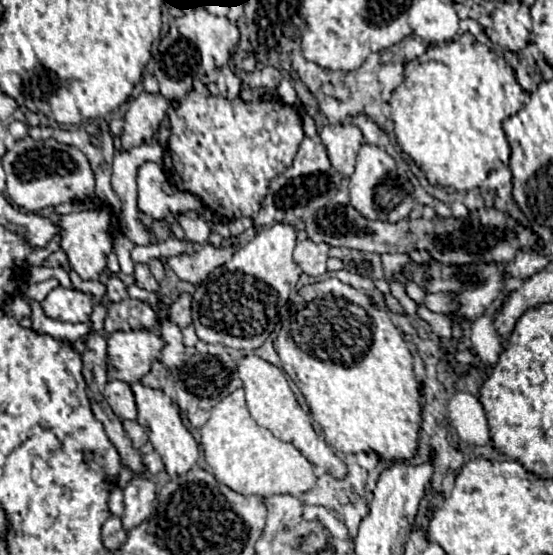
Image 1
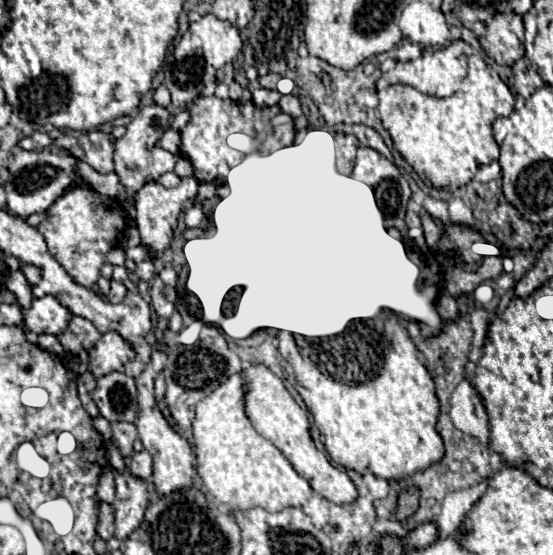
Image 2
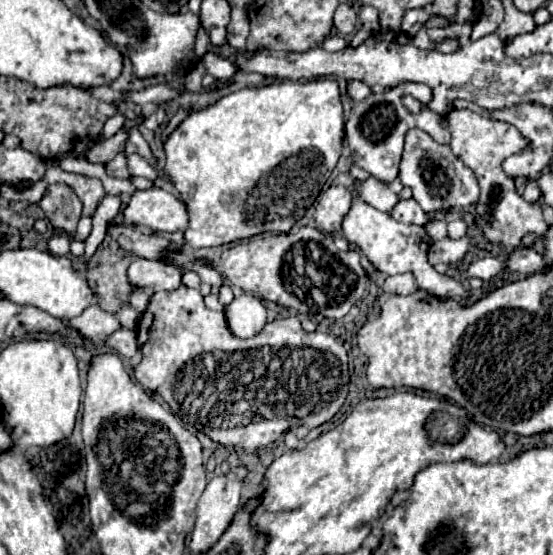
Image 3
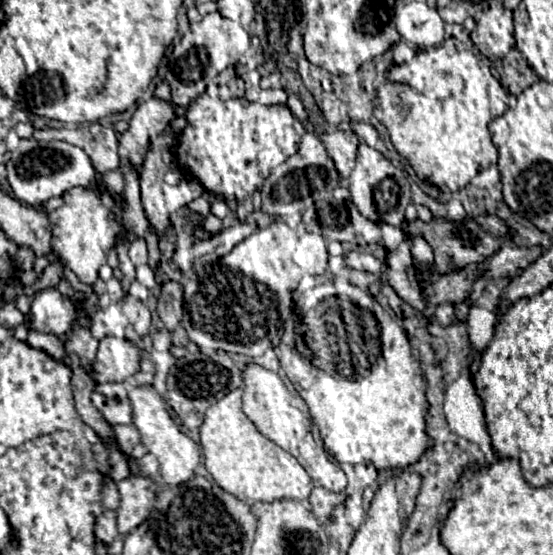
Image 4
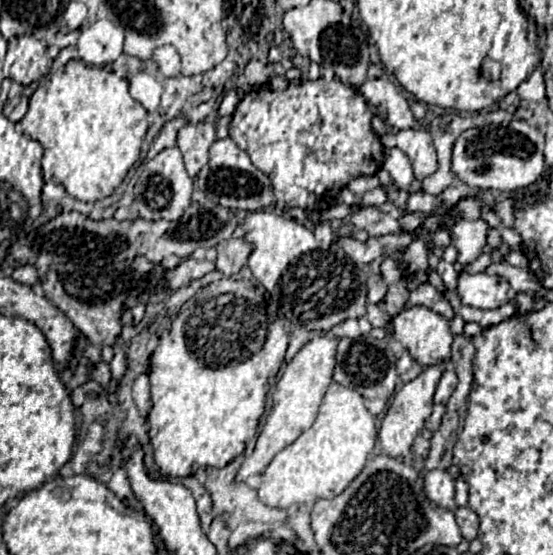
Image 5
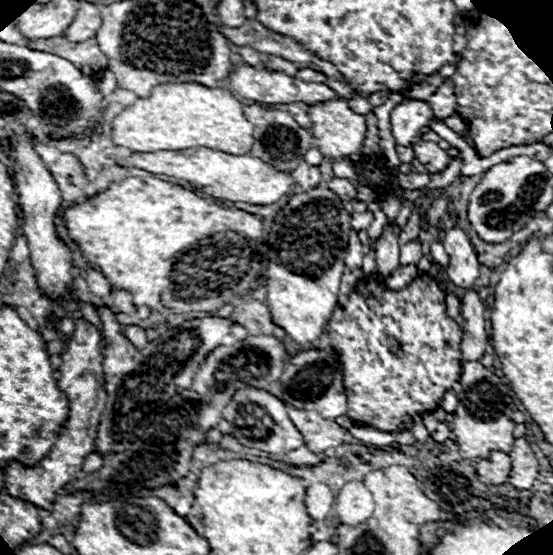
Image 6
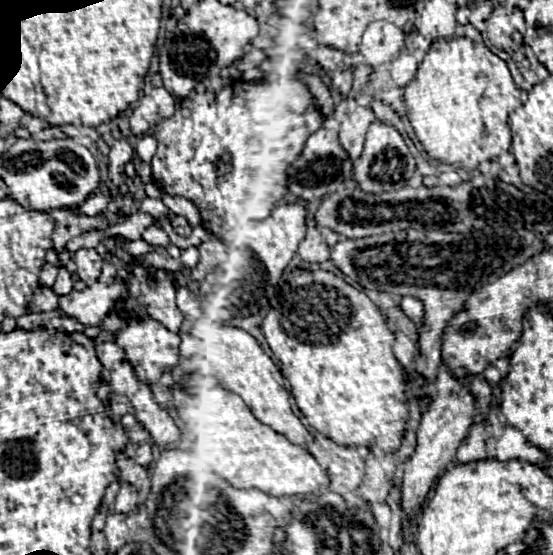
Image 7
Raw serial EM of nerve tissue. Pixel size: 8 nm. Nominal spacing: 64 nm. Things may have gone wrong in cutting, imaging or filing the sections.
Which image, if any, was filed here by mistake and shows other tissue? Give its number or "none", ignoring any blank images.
3

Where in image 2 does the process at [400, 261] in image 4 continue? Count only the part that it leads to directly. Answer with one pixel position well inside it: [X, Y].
[379, 195]

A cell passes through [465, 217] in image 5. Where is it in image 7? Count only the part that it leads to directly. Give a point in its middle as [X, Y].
[90, 262]

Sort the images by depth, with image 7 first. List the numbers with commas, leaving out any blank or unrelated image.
7, 6, 5, 1, 4, 2

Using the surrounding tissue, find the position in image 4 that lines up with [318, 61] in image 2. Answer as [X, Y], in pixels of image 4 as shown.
[318, 66]

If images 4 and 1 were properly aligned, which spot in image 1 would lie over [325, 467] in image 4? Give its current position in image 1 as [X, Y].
[328, 459]

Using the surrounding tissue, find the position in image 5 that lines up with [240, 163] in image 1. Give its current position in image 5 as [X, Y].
[299, 149]

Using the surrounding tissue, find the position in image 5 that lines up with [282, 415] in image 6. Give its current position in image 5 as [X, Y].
[181, 176]

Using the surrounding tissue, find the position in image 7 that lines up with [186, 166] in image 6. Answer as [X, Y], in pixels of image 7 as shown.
[282, 417]

